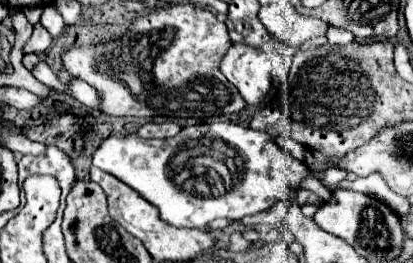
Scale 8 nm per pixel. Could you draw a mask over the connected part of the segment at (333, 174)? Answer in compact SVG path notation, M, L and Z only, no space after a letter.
M327 168L327 170L321 172L319 176L323 178L323 182L325 182L331 190L335 190L335 186L337 186L345 176L347 176L347 172L345 172L343 168L341 168L341 170L339 170L339 168Z

